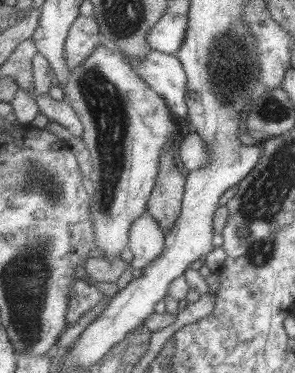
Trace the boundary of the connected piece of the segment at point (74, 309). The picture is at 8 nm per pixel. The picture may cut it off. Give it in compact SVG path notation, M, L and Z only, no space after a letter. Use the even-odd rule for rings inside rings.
M77 279L71 288L71 307L68 315L70 325L75 325L83 319L87 311L105 302L105 293L96 285L89 284L87 280Z

